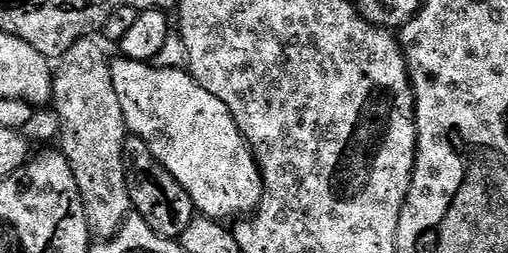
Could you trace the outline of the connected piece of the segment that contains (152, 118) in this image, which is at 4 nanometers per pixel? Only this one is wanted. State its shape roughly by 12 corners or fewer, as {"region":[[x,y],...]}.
{"region":[[115,57],[127,131],[204,218],[257,210],[262,174],[185,69]]}

